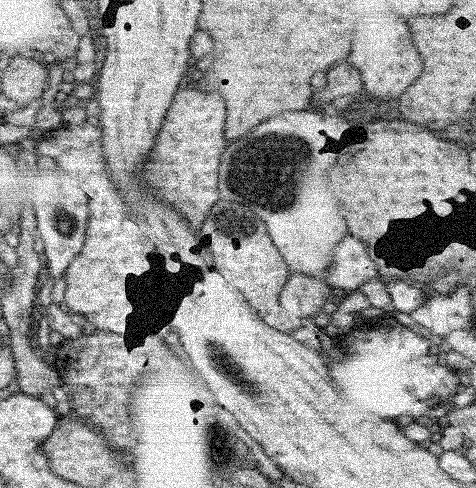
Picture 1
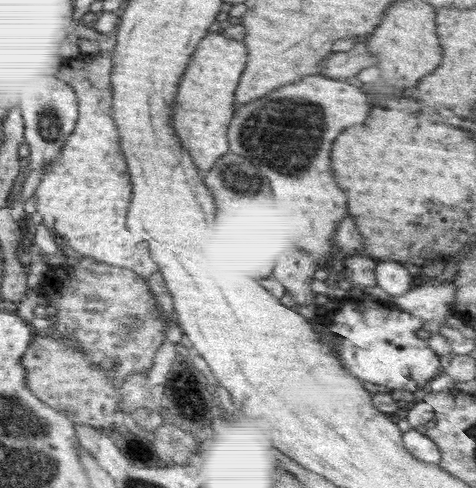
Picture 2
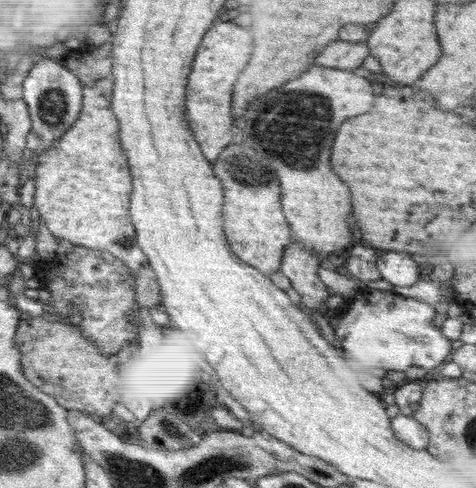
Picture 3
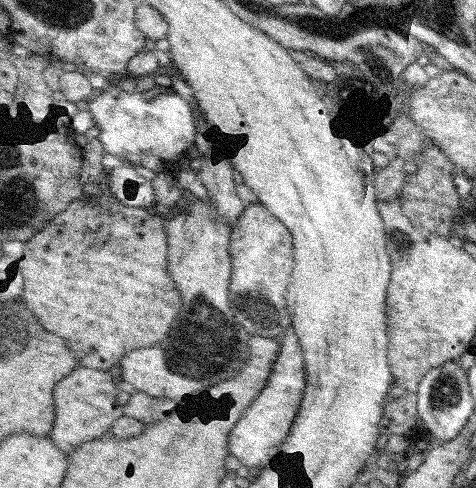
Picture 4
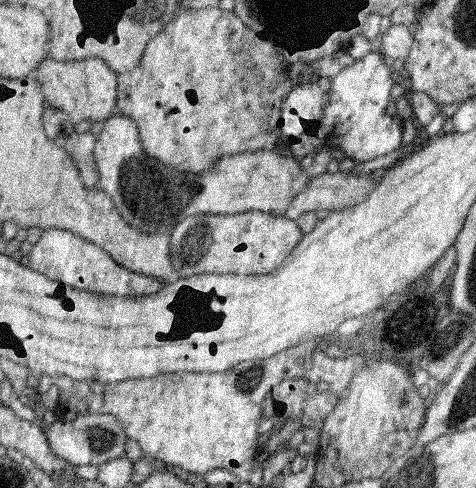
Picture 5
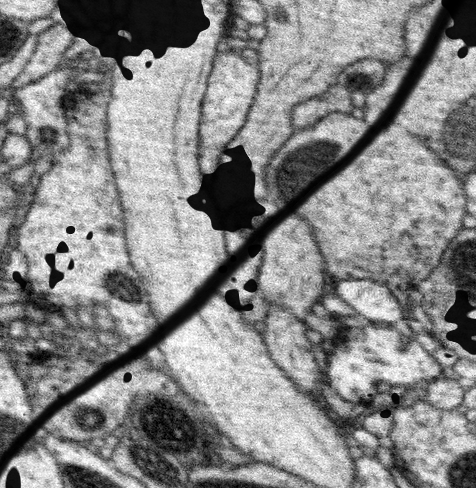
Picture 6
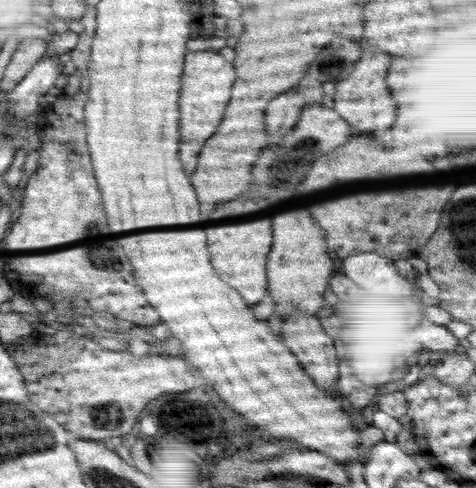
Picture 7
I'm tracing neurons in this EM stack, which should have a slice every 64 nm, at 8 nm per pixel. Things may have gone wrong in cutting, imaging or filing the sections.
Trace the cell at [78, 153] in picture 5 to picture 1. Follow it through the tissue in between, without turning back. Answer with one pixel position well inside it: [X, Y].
[344, 80]

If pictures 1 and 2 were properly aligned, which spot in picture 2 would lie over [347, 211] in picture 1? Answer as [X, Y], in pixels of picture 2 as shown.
[350, 183]

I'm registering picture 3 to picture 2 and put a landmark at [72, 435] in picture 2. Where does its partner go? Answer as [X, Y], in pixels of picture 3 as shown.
[61, 419]

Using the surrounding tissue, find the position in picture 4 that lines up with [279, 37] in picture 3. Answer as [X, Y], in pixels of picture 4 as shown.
[204, 437]

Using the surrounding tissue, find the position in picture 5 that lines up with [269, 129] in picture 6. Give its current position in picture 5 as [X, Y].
[105, 219]

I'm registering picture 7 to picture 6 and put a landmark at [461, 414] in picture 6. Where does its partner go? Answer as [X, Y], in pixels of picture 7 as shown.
[474, 386]

